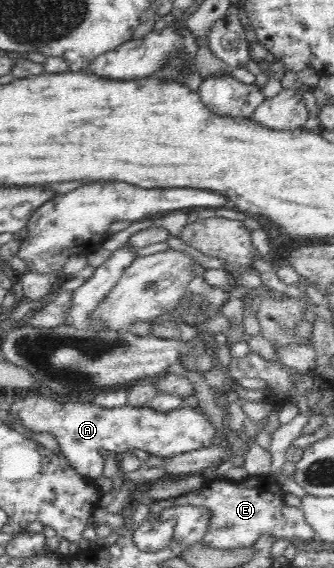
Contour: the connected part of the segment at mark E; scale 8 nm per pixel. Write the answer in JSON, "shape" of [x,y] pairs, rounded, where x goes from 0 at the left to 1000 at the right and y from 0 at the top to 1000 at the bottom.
{"shape":[[[811,836],[746,838],[722,850],[686,849],[677,843],[617,843],[602,859],[530,877],[494,879],[446,889],[458,905],[527,891],[578,889],[626,896],[626,930],[599,952],[614,961],[662,968],[751,963],[781,944],[808,940],[820,951],[898,947],[925,952],[943,949],[943,935],[913,917],[901,893],[853,886],[856,866]]]}

